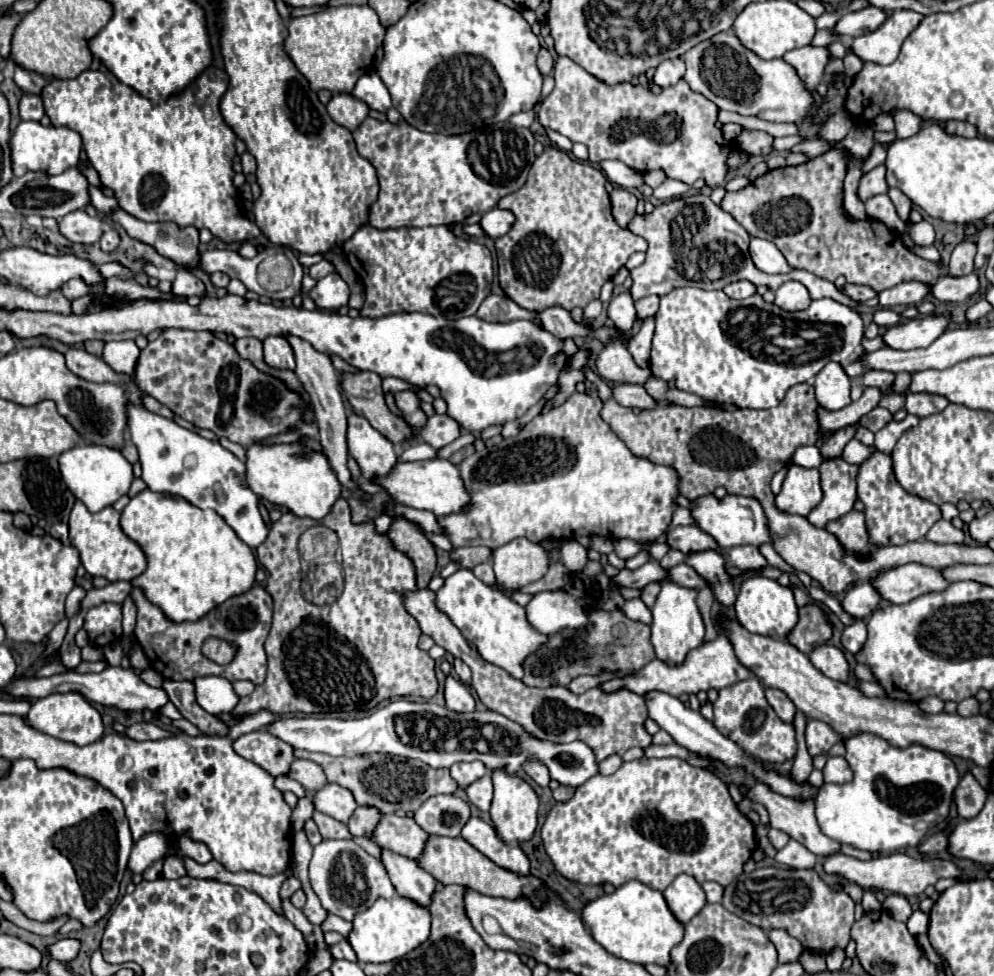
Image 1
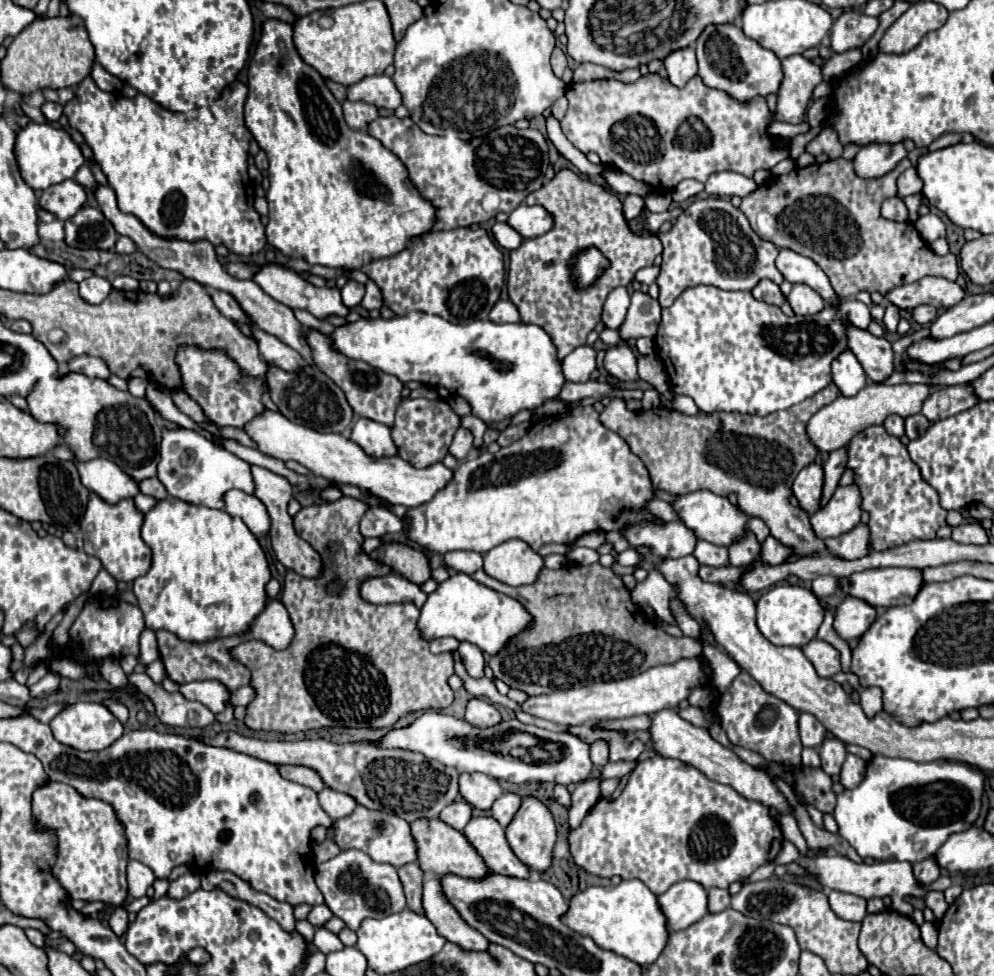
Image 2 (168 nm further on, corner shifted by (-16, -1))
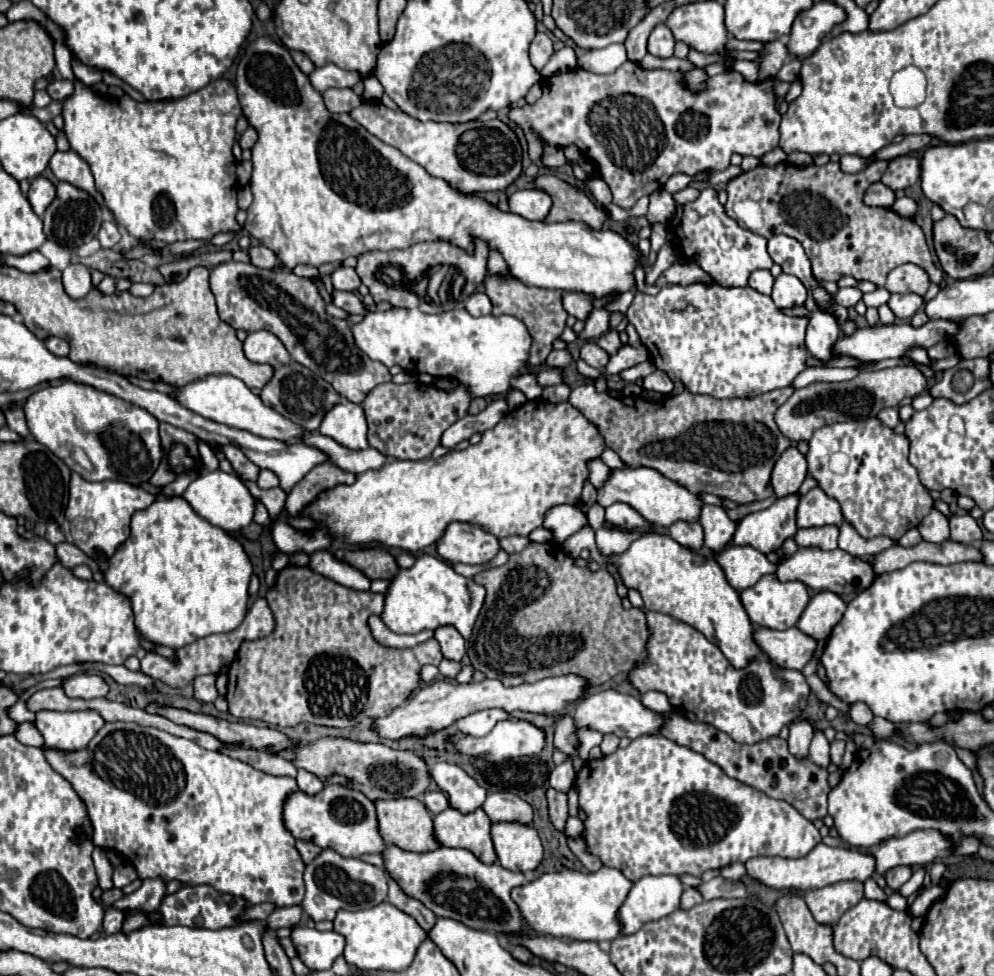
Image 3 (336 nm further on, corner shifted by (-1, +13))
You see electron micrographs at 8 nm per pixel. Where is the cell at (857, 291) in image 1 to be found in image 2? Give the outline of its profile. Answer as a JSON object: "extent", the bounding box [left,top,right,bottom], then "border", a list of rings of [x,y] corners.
{"extent":[886,276,966,310],"border":[[[928,276],[928,278],[920,278],[920,280],[912,282],[912,284],[894,288],[886,296],[886,300],[896,304],[902,310],[912,310],[920,304],[930,304],[938,310],[948,310],[956,302],[960,302],[964,296],[966,296],[964,290],[956,282],[938,278],[938,276]]]}

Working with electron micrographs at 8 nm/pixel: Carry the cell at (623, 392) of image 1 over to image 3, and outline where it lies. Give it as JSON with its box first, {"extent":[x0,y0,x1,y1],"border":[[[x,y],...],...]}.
{"extent":[537,368,563,386],"border":[[[545,368],[537,374],[537,382],[541,386],[555,386],[563,382],[563,372],[559,368]]]}

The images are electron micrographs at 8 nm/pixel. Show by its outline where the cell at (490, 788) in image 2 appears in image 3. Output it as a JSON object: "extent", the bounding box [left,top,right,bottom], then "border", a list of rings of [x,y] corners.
{"extent":[433,762,485,812],"border":[[[437,762],[433,766],[433,780],[447,792],[449,804],[461,812],[473,812],[485,802],[485,788],[457,764]]]}

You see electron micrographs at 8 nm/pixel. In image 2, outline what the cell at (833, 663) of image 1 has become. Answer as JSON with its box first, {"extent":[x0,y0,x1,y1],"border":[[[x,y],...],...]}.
{"extent":[802,638,840,678],"border":[[[814,638],[808,642],[808,646],[802,646],[802,652],[812,662],[820,678],[832,678],[836,672],[840,672],[840,654],[832,644]]]}

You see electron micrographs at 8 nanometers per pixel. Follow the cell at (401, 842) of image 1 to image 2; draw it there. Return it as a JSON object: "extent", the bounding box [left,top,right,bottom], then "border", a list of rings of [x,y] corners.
{"extent":[328,806,416,868],"border":[[[356,806],[356,810],[340,820],[332,820],[328,826],[328,836],[338,844],[340,850],[360,850],[368,854],[374,862],[392,864],[400,868],[408,862],[416,862],[416,844],[410,834],[410,824],[396,814],[384,814],[380,810],[368,810],[364,806]]]}

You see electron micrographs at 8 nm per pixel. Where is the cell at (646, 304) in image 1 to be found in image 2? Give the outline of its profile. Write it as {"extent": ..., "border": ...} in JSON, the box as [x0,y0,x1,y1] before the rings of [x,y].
{"extent":[618,292,662,342],"border":[[[634,292],[626,320],[618,328],[620,340],[626,342],[630,338],[640,338],[640,336],[654,338],[660,324],[660,310],[662,308],[658,300],[650,298],[644,292]]]}

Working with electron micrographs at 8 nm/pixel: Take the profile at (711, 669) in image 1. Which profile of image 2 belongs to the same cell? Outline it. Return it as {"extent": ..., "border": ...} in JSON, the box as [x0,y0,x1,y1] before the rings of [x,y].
{"extent":[520,658,704,726],"border":[[[682,658],[676,664],[656,666],[632,678],[598,682],[598,684],[590,684],[582,688],[552,692],[546,696],[534,696],[534,698],[528,698],[524,704],[520,704],[520,710],[532,716],[556,722],[556,724],[566,724],[566,726],[582,726],[594,720],[612,720],[612,718],[630,718],[638,714],[652,714],[662,708],[678,708],[678,704],[688,698],[690,688],[704,684],[702,676],[704,674],[696,658]]]}

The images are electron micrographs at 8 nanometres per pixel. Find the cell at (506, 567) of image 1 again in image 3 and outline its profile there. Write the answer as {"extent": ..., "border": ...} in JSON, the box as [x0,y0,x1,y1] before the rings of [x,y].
{"extent":[437,524,499,564],"border":[[[449,524],[445,536],[437,544],[441,558],[451,564],[487,564],[499,554],[499,550],[499,538],[473,524]]]}

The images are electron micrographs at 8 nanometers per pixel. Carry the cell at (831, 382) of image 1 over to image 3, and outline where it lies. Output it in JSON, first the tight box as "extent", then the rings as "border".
{"extent":[807,310,841,362],"border":[[[821,310],[811,312],[811,320],[807,326],[807,348],[809,354],[821,362],[835,360],[835,344],[841,336],[841,330],[831,314],[825,314]]]}

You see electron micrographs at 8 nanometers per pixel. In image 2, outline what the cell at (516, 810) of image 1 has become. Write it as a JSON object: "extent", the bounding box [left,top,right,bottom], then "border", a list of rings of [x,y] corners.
{"extent":[506,798,556,874],"border":[[[524,798],[518,814],[514,816],[512,824],[506,828],[506,838],[512,848],[512,852],[518,856],[518,860],[528,866],[532,874],[542,874],[550,868],[552,864],[552,848],[556,842],[556,826],[552,820],[550,810],[534,798]]]}

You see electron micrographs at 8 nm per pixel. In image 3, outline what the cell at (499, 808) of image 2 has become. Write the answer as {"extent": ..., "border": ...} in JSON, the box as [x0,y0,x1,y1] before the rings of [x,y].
{"extent":[483,792,533,824],"border":[[[487,792],[483,810],[491,818],[491,822],[521,820],[525,824],[531,824],[533,818],[531,806],[513,792]]]}

